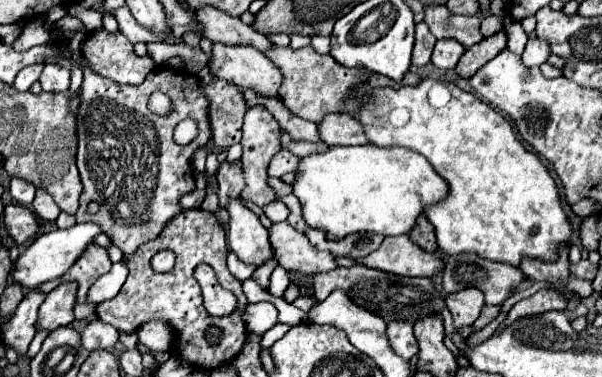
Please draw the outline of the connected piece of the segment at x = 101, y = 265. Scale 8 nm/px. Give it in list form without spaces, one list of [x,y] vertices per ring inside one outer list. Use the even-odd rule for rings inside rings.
[[[90,245],[86,249],[86,255],[82,255],[82,259],[78,259],[78,263],[74,263],[74,267],[62,277],[62,279],[54,279],[42,285],[44,293],[50,293],[54,287],[58,287],[64,281],[78,281],[78,303],[86,303],[88,297],[88,289],[90,285],[94,285],[94,281],[102,275],[106,275],[112,267],[112,261],[108,257],[106,247],[100,245]]]

